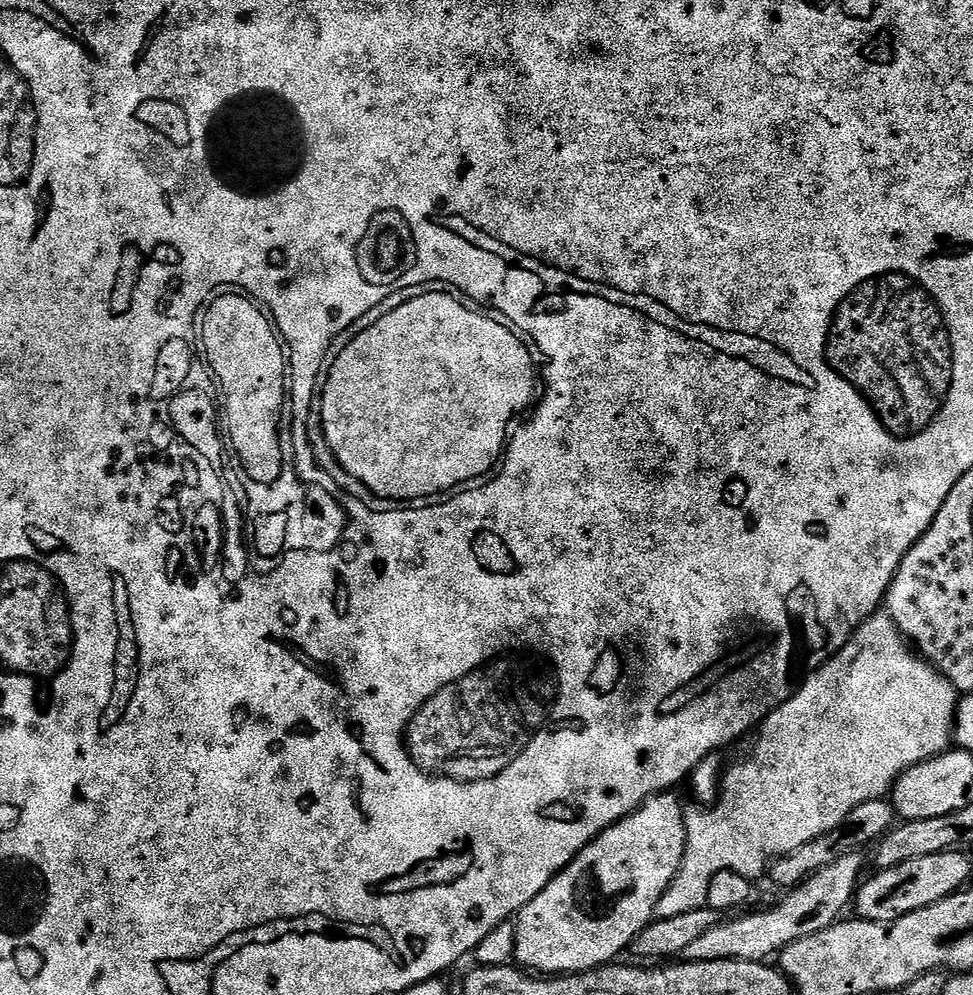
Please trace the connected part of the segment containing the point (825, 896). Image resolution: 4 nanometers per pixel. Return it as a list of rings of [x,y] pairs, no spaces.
[[[851,852],[838,858],[838,862],[826,866],[826,870],[818,870],[818,874],[810,877],[805,884],[799,884],[797,888],[781,895],[784,897],[765,912],[752,912],[749,916],[738,917],[737,920],[725,919],[685,948],[683,959],[690,962],[714,962],[726,958],[767,961],[786,946],[798,942],[798,938],[806,938],[810,934],[826,930],[831,924],[837,923],[853,903],[862,880],[862,857],[860,852]]]

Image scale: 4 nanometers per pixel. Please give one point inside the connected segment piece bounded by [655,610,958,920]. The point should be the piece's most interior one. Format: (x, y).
(852, 727)

